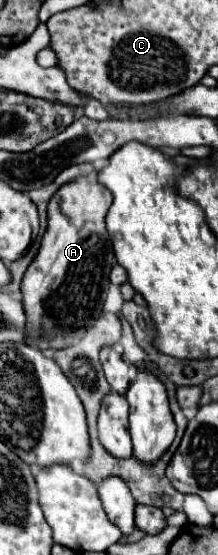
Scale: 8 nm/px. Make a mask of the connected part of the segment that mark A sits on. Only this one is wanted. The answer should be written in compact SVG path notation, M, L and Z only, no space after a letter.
M80 177L80 181L72 181L70 185L62 185L48 207L48 229L42 237L40 249L24 273L22 279L22 305L26 313L26 343L46 349L64 349L74 345L84 337L84 333L96 323L102 313L106 293L108 293L108 273L114 265L112 241L104 227L104 217L112 205L112 193L100 185L98 181L90 181Z

